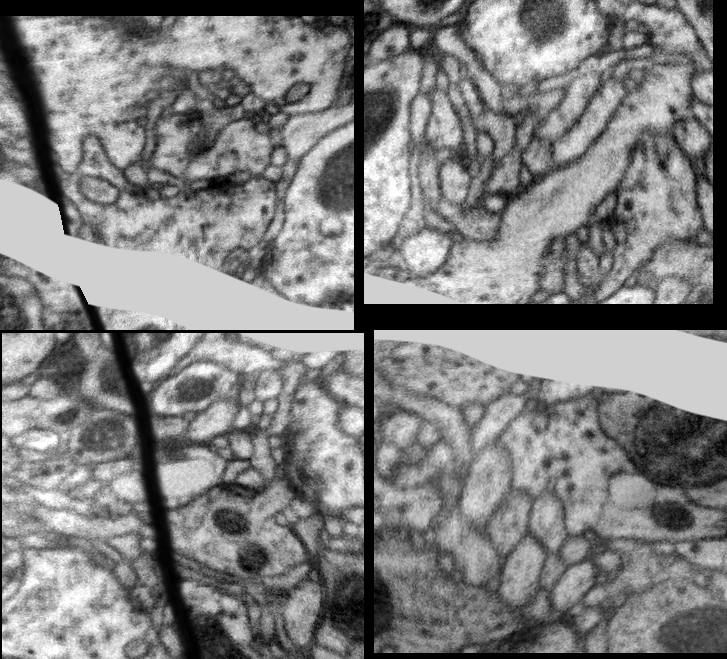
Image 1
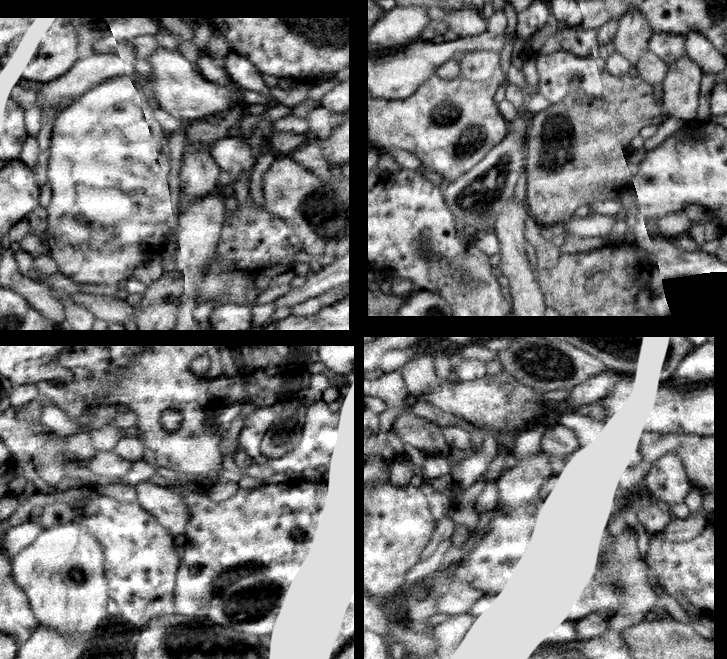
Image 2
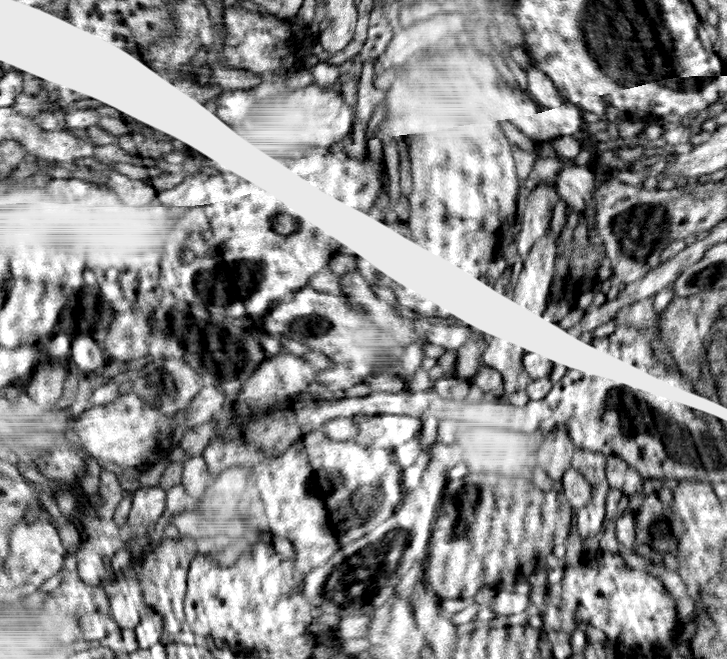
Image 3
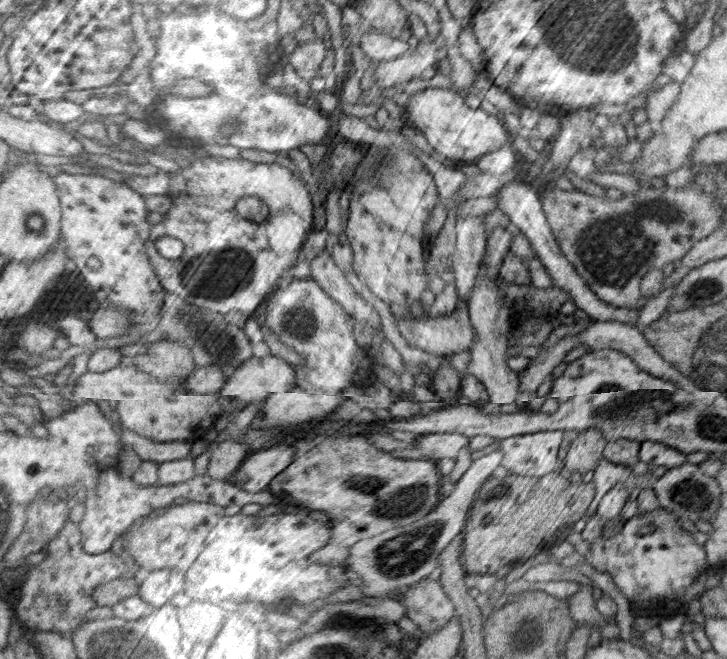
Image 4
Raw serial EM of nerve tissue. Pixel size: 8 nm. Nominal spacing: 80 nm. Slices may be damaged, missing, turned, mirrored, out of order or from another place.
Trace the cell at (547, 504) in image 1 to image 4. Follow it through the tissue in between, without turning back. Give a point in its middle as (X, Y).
(658, 455)

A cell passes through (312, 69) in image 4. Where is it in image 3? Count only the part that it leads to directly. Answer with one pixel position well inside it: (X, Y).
(340, 4)

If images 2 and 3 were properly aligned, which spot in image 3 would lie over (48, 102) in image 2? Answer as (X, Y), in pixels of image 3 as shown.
(367, 89)

